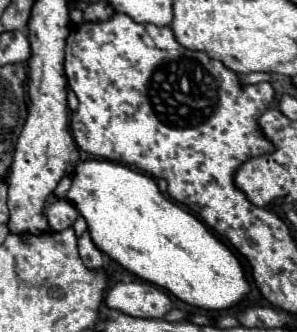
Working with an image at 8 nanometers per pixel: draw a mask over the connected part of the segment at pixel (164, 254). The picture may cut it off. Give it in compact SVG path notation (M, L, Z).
M84 160L74 168L72 186L66 194L66 200L70 200L78 214L86 220L88 232L98 250L108 254L114 262L118 262L140 280L172 292L182 302L198 309L224 310L248 294L250 286L232 250L224 246L196 216L164 198L152 176L110 160Z

